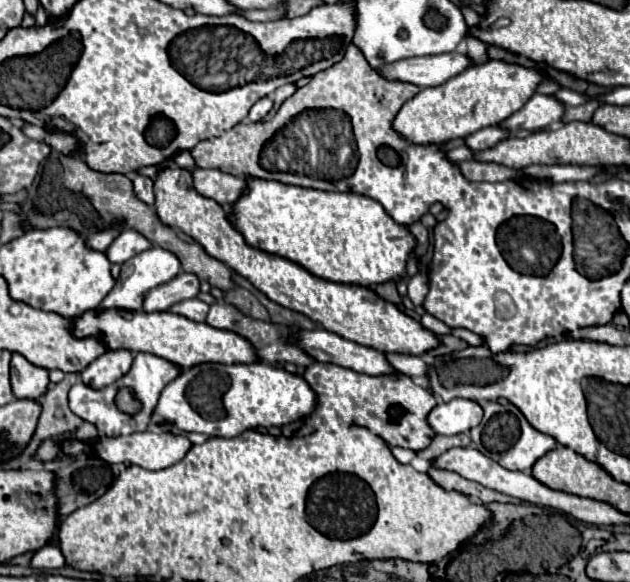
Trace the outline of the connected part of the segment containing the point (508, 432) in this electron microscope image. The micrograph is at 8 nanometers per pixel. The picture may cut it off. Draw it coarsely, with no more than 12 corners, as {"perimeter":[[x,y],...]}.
{"perimeter":[[512,403],[484,405],[470,429],[480,453],[530,473],[556,439],[536,431]]}

